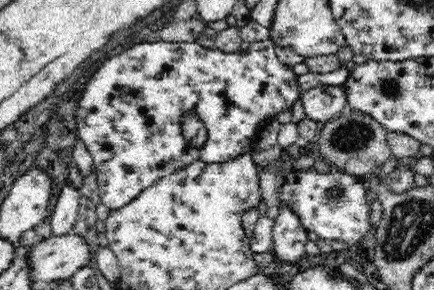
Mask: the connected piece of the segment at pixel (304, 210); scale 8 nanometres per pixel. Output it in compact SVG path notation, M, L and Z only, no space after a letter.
M312 167L306 171L292 169L283 181L278 187L280 206L288 206L301 219L302 227L308 232L315 232L319 239L343 241L353 248L371 230L370 191L365 179L336 169L331 173L319 173Z

